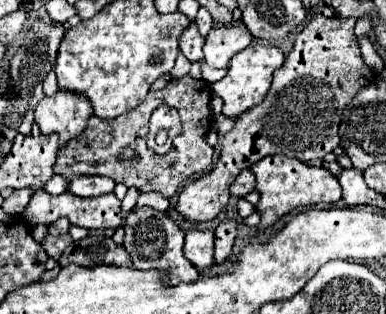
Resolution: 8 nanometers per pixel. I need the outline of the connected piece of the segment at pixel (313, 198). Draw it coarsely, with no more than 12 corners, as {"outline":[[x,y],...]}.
{"outline":[[269,155],[251,167],[259,231],[303,205],[337,203],[323,167]]}

